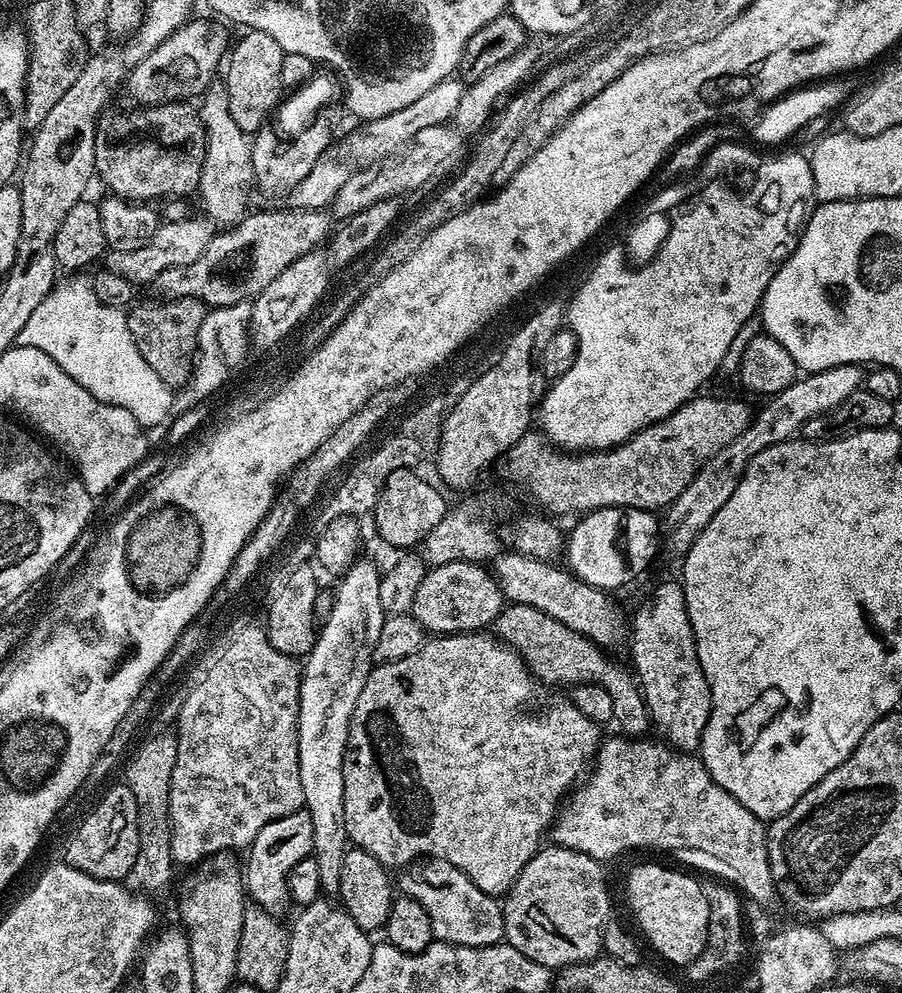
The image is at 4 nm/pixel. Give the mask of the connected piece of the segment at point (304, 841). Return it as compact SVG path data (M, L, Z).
M306 810L286 814L258 830L247 849L248 869L242 872L242 880L246 885L247 895L255 907L266 910L271 916L283 917L284 907L289 907L288 875L302 858L313 855L314 822L310 822L310 814Z

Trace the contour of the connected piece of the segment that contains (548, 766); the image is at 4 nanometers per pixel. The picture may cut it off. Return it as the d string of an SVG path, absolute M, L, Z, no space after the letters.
M440 634L425 639L424 645L414 654L398 658L398 662L377 663L369 672L362 686L362 694L358 694L358 702L352 711L348 745L344 751L344 830L347 839L355 847L374 854L374 858L386 866L407 866L421 858L445 860L455 868L462 869L476 883L478 890L487 896L499 897L507 893L520 871L536 855L542 844L540 839L544 831L546 836L550 825L557 819L562 801L573 791L574 785L595 757L602 733L598 725L586 718L586 714L582 714L582 710L575 708L571 702L556 704L538 713L533 720L528 716L520 716L520 707L532 696L534 677L524 661L508 645L500 643L491 635L484 635L488 634Z

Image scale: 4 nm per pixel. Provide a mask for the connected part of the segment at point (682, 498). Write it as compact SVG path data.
M843 364L827 368L821 372L810 372L801 375L786 390L782 390L776 396L767 401L768 404L761 412L753 415L752 423L730 442L730 446L722 446L718 454L711 456L698 470L698 474L678 494L678 498L672 501L666 509L668 515L668 533L662 536L662 552L668 556L683 558L694 546L694 542L710 526L714 514L726 506L730 494L734 494L736 484L744 474L744 469L749 462L756 459L759 452L765 452L770 446L782 444L793 439L792 432L800 432L807 420L814 420L831 414L840 407L850 394L854 394L865 383L866 372L859 364Z

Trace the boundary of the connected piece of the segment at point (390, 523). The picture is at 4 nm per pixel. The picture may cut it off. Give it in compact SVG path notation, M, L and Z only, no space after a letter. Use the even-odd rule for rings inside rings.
M398 469L390 474L372 512L379 536L388 544L406 550L419 545L445 516L448 502L416 470Z

